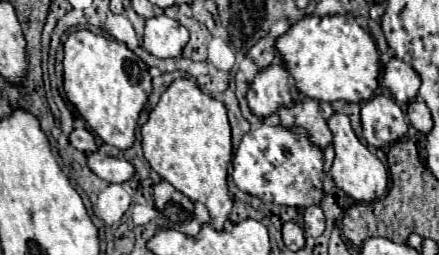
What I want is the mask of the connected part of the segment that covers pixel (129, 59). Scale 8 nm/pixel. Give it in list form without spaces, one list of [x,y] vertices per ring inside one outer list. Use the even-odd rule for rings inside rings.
[[[75,31],[65,41],[63,55],[65,93],[77,107],[89,127],[117,149],[129,149],[135,141],[139,113],[151,93],[151,77],[147,65],[127,49],[125,43],[111,41],[91,31]]]

